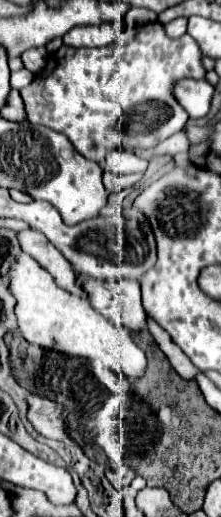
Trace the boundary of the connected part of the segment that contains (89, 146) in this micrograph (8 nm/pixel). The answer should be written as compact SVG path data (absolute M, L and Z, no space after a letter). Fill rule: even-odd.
M147 23L139 25L131 39L119 39L105 47L73 49L63 45L59 51L55 51L55 57L53 53L49 55L45 67L19 93L25 103L27 121L35 125L47 125L67 135L83 157L95 163L103 163L105 155L113 149L151 149L183 129L189 115L171 93L173 83L183 77L205 77L205 69L201 67L201 49L189 35L169 39L161 23Z

